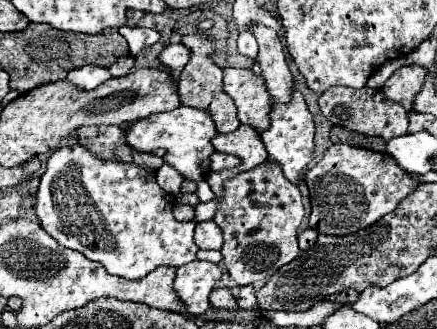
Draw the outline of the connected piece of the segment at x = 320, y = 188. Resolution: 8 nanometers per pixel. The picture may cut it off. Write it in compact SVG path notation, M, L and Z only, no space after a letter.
M346 143L330 145L322 159L304 173L304 181L312 203L310 227L326 235L348 235L376 223L386 213L394 211L398 203L418 187L412 175L402 171L390 155Z

